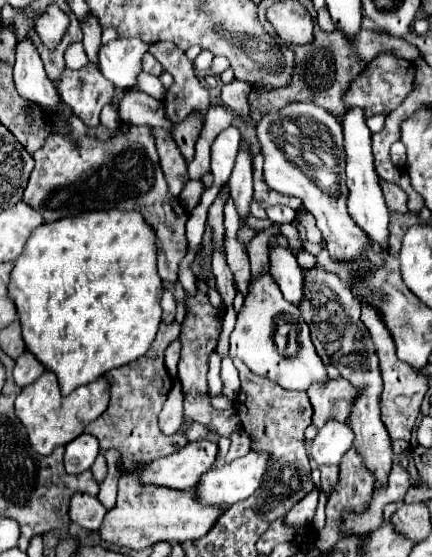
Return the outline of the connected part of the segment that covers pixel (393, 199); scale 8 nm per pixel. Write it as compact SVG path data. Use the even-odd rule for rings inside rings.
M379 179L381 183L381 189L385 193L385 201L387 201L387 207L393 211L393 213L401 213L401 215L407 215L409 209L407 209L407 195L403 193L403 189L399 189L399 185L391 185L383 179Z

